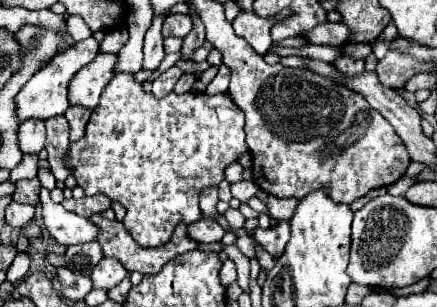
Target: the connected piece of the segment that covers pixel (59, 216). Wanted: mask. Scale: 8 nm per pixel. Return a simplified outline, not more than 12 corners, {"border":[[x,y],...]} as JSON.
{"border":[[40,189],[44,227],[58,243],[96,239],[90,219],[56,205]]}

